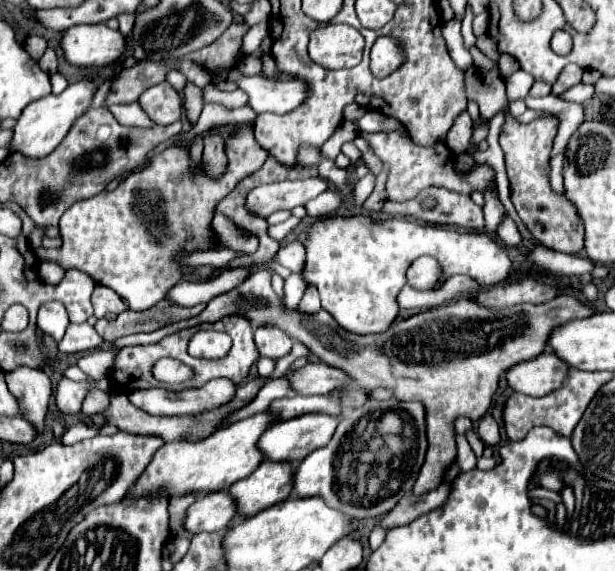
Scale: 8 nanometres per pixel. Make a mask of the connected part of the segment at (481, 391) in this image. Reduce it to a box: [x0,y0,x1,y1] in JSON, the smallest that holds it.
[113,271,593,495]

